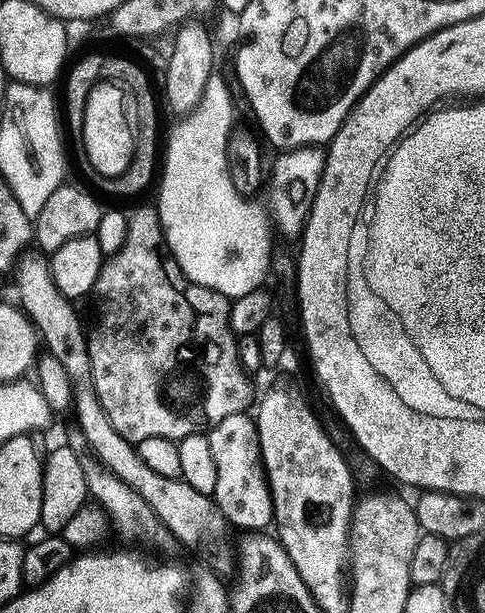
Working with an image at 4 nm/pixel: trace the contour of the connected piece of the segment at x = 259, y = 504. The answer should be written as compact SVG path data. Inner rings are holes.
M239 426L227 438L227 443L217 454L219 463L219 488L217 505L223 511L223 517L232 527L240 526L243 532L263 532L275 514L271 503L271 490L267 487L267 474L263 471L263 462L259 459L261 447L259 435L254 429Z

